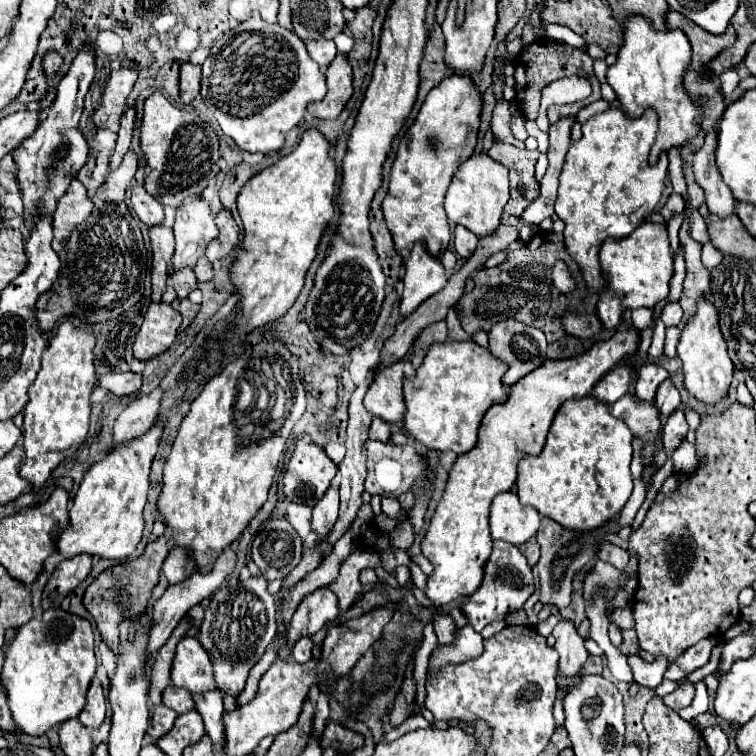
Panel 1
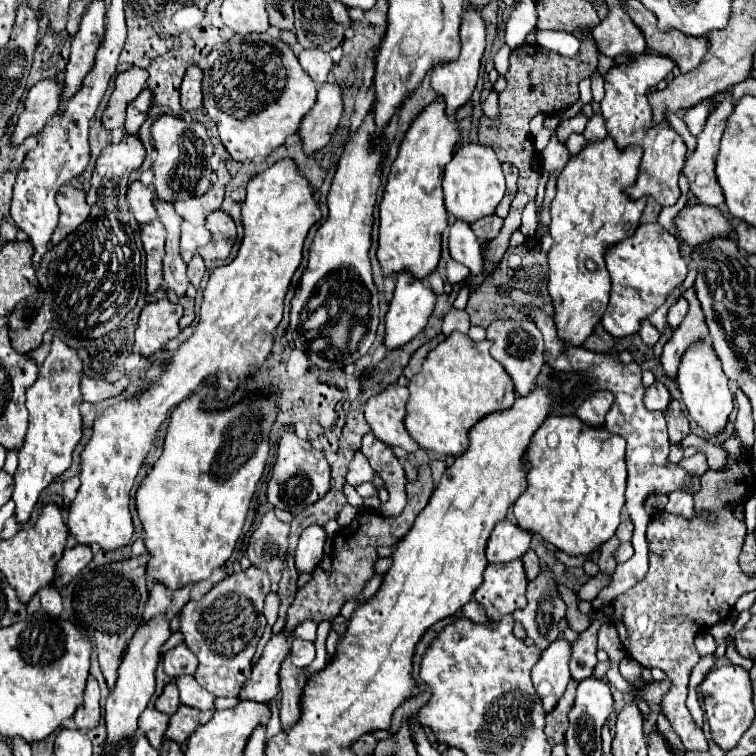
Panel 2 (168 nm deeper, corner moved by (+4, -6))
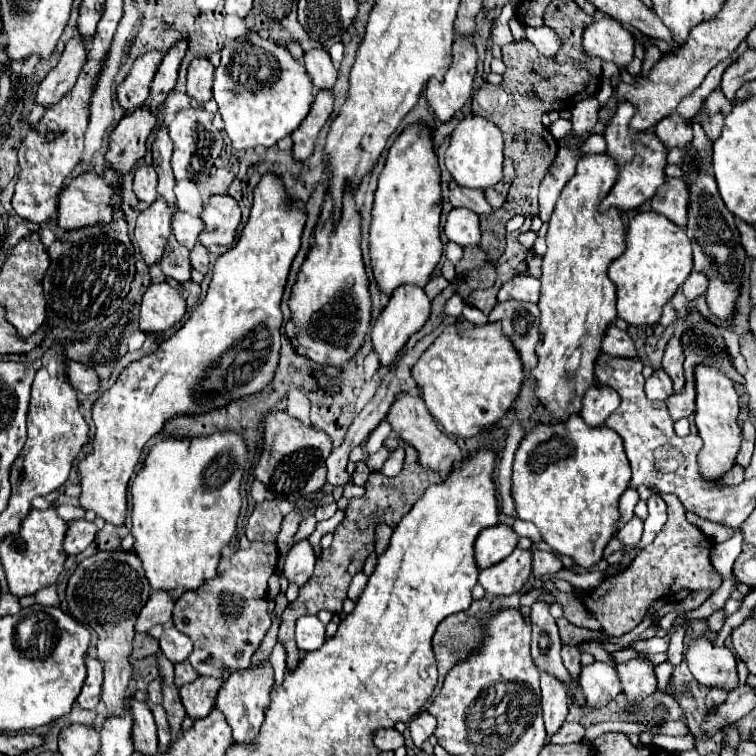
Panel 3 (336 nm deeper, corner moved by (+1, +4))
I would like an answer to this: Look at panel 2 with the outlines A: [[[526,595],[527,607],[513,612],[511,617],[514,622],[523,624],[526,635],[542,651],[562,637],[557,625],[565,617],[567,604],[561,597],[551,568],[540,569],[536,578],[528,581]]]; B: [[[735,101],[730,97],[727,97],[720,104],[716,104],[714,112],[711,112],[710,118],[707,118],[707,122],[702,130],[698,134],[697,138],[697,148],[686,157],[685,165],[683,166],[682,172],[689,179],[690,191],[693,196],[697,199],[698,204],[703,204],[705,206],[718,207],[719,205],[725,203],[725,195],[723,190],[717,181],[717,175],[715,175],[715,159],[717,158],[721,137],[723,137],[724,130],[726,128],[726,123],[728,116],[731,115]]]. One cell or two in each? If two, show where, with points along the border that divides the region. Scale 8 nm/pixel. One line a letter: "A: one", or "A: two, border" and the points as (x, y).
A: one
B: one

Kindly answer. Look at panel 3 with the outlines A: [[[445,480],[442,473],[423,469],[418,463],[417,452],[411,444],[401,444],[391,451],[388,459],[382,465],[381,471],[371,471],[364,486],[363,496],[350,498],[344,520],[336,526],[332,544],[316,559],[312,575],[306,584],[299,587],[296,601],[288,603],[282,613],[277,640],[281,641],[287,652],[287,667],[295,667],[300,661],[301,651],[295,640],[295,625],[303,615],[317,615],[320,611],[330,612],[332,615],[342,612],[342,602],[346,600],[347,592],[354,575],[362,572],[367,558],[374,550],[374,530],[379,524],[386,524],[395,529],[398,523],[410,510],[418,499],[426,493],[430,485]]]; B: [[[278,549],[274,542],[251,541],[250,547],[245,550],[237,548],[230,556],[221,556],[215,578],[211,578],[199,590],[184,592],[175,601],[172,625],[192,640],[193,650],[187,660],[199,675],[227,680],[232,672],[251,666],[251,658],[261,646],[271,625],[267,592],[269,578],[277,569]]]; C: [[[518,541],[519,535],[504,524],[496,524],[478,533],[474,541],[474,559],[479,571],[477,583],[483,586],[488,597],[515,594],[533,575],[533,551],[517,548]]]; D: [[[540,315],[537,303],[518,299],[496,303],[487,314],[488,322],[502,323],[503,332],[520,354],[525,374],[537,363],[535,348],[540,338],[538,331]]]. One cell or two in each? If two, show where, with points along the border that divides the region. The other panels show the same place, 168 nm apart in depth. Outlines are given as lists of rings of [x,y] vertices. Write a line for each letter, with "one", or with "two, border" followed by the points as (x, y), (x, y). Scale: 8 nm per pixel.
A: two, border (403, 444), (404, 458), (400, 471), (396, 475), (389, 476), (381, 470)
B: one
C: two, border (516, 548), (500, 561), (479, 571)
D: one

